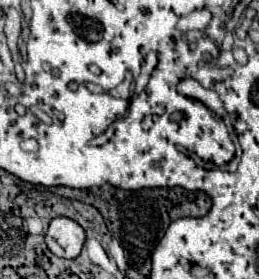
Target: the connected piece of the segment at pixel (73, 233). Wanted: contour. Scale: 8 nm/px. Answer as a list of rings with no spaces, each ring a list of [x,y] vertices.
[[[54,218],[46,232],[46,244],[58,258],[78,258],[84,240],[82,226],[70,218]]]

